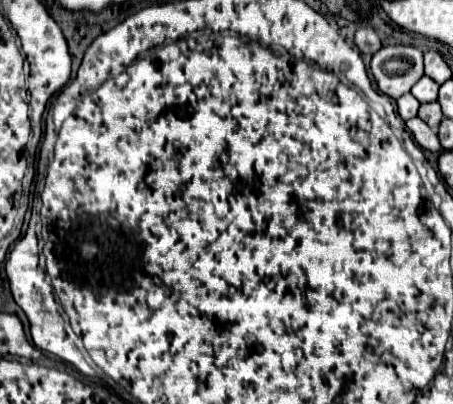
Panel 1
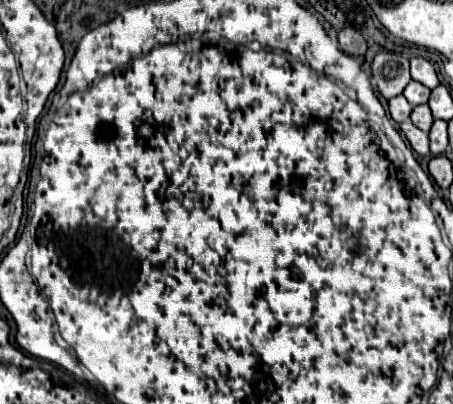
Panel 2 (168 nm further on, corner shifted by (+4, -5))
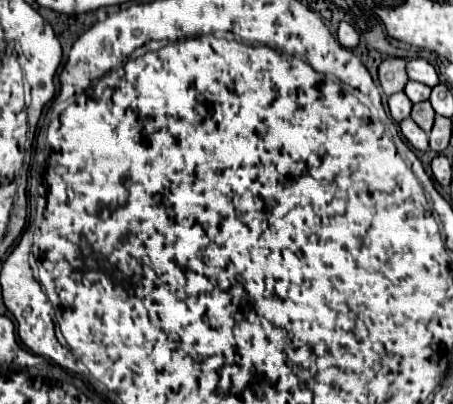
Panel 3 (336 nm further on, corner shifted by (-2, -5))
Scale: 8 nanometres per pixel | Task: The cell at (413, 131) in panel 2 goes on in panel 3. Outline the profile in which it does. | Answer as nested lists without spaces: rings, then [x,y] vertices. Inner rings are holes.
[[[404,119],[400,123],[400,131],[414,149],[418,149],[418,151],[428,151],[430,149],[428,147],[428,135],[412,119]]]

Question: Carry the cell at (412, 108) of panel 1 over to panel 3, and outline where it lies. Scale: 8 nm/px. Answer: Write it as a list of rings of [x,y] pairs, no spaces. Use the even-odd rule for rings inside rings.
[[[404,93],[392,95],[388,99],[388,107],[390,107],[390,113],[392,113],[392,117],[394,117],[396,123],[400,123],[406,117],[410,117],[410,111],[412,111],[412,103],[410,103],[410,99]]]

